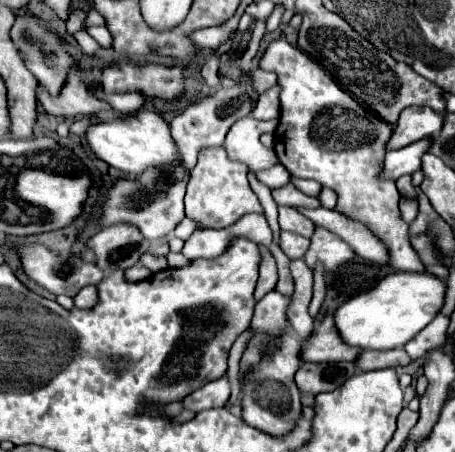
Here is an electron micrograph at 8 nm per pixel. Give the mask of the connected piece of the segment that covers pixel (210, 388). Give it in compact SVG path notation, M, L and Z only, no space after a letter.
M223 376L219 380L205 384L203 388L195 390L193 394L185 396L183 406L185 406L185 410L191 410L195 414L209 410L209 408L219 408L219 406L225 406L225 402L229 400L229 392L231 392L231 388L227 382L227 376Z

